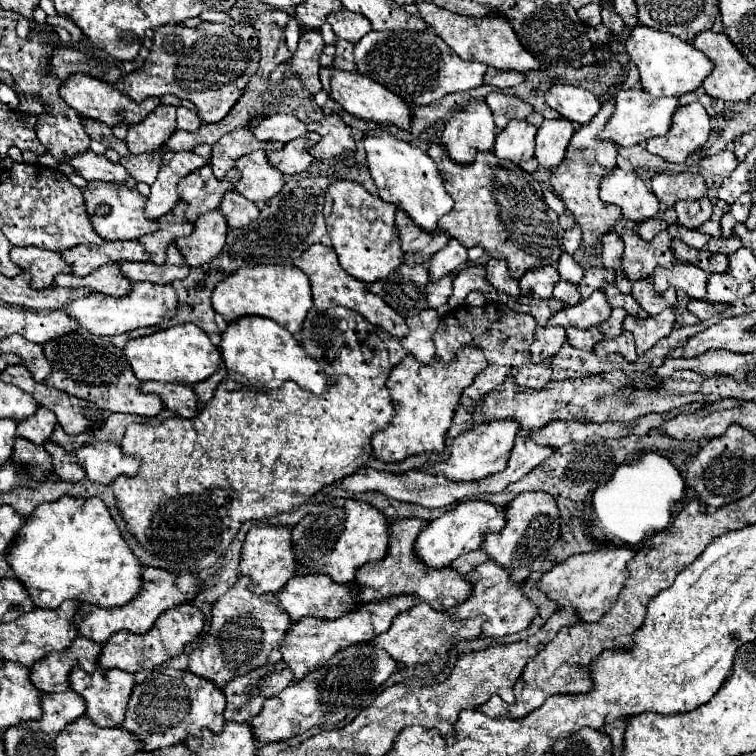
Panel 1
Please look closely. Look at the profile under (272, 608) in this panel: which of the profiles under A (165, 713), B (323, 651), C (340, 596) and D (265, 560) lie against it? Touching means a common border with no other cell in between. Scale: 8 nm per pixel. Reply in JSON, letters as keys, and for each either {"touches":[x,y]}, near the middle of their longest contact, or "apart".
{"A":{"touches":[204,678]},"B":{"touches":[281,640]},"C":{"touches":[282,609]},"D":{"touches":[251,590]}}

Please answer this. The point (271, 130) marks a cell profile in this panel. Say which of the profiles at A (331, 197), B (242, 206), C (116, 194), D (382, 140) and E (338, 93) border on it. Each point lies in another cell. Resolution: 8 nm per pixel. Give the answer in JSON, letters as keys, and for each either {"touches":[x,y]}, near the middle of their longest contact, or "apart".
{"A":"apart","B":"apart","C":"apart","D":"apart","E":"apart"}

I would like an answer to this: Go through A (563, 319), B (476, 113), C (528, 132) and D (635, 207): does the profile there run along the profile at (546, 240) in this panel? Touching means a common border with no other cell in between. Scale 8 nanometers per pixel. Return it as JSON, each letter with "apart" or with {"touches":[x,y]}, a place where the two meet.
{"A":"apart","B":{"touches":[461,163]},"C":{"touches":[503,158]},"D":"apart"}

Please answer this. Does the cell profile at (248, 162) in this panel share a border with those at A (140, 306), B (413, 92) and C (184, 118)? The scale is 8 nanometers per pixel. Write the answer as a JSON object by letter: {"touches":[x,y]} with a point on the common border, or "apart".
{"A":"apart","B":"apart","C":"apart"}

